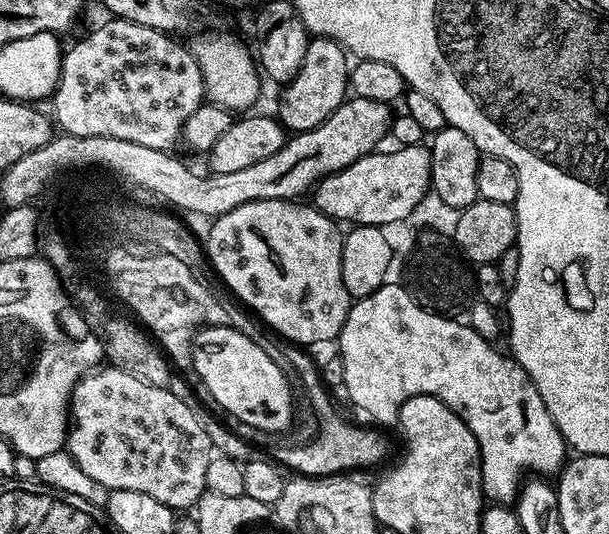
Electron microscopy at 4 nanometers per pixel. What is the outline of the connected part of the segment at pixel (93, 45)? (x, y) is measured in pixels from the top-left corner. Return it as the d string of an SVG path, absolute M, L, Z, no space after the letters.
M117 17L107 18L107 23L90 31L79 43L65 48L62 56L62 72L58 88L52 96L52 119L63 132L76 137L120 137L120 141L132 141L148 149L169 152L170 146L182 138L182 130L204 102L206 86L200 73L200 65L194 60L189 46L181 47L179 40L165 31L157 31L148 25L136 25Z

